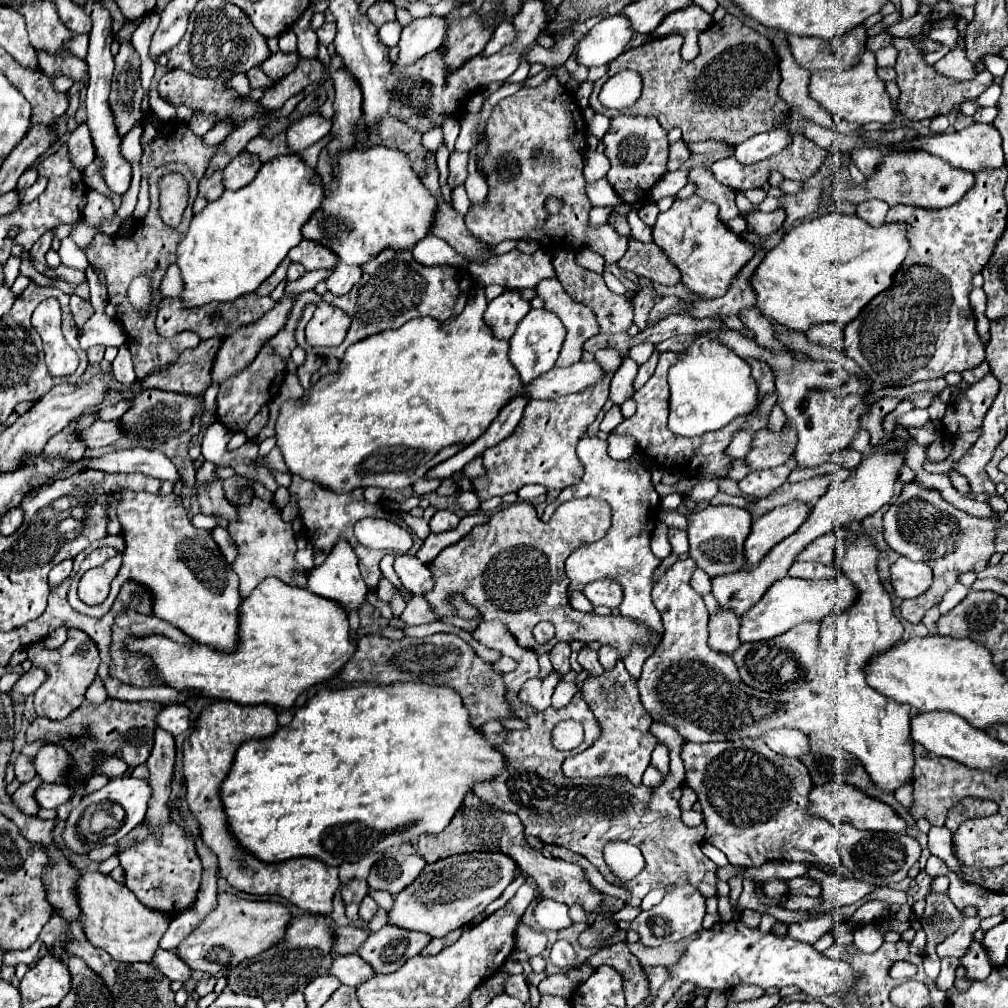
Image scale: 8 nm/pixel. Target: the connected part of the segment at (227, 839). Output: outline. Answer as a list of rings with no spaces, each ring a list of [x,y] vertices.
[[[219,700],[211,706],[203,708],[197,720],[197,728],[183,744],[183,774],[187,788],[187,804],[191,814],[197,820],[201,840],[209,850],[215,850],[219,860],[219,876],[223,876],[233,888],[247,894],[279,894],[287,898],[291,904],[309,910],[311,914],[329,914],[333,894],[339,888],[337,868],[325,866],[317,858],[293,858],[281,864],[267,864],[253,856],[247,848],[243,848],[233,832],[227,828],[229,820],[221,802],[221,782],[227,778],[231,764],[235,760],[235,752],[247,740],[269,738],[279,728],[277,714],[271,706],[241,706],[235,702]]]

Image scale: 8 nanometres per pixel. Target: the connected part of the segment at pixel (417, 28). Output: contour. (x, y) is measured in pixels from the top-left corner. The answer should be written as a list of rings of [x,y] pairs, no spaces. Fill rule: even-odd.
[[[423,16],[423,18],[413,18],[411,24],[407,24],[401,32],[399,40],[399,66],[409,66],[427,52],[439,48],[445,40],[445,30],[447,30],[449,18],[445,16]]]

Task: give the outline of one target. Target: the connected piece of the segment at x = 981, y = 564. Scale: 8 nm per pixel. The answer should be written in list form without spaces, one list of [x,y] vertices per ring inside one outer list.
[[[903,484],[901,494],[893,500],[889,510],[883,516],[883,534],[885,542],[909,560],[921,560],[933,570],[933,586],[919,598],[903,600],[901,614],[907,622],[919,624],[925,612],[937,606],[943,600],[943,594],[949,590],[947,580],[957,578],[965,572],[983,572],[989,558],[995,552],[993,538],[997,536],[999,520],[997,518],[975,518],[957,510],[953,504],[941,498],[937,490],[923,488],[919,484]]]

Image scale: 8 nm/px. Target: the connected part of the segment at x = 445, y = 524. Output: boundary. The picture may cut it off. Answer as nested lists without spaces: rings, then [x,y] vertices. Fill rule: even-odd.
[[[437,510],[429,524],[431,524],[431,532],[447,532],[459,524],[459,516],[453,510]]]

